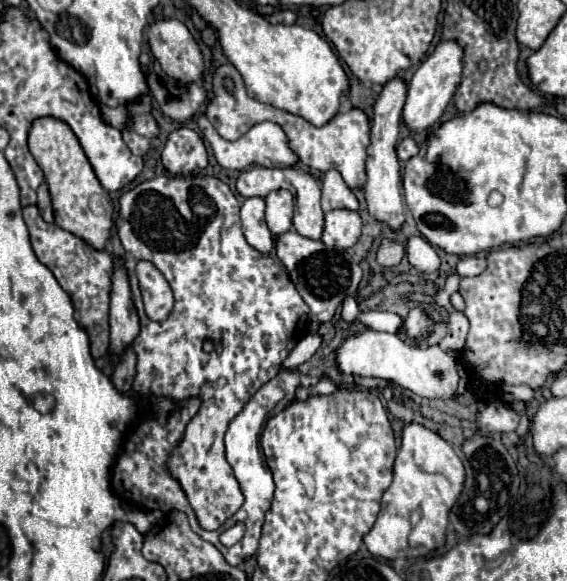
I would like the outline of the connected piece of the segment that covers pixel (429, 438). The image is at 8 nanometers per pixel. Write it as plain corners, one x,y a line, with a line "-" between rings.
418,422
402,428
402,444
394,460
394,480
382,496
382,510
372,530
364,536
374,556
388,560
418,558
444,544
448,512
464,486
464,466
454,448
436,432

